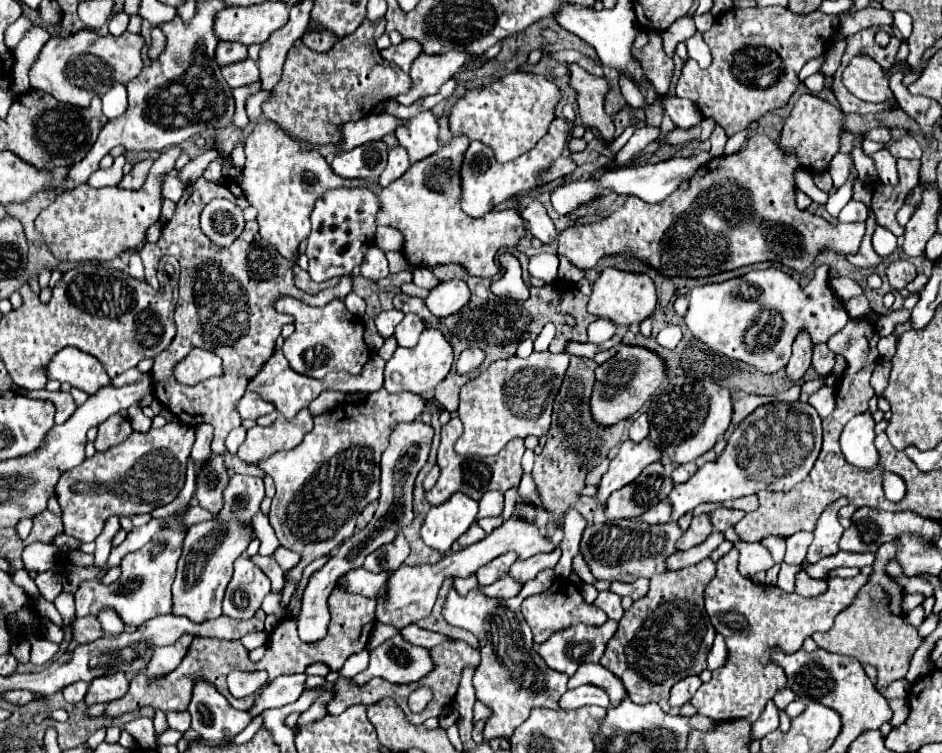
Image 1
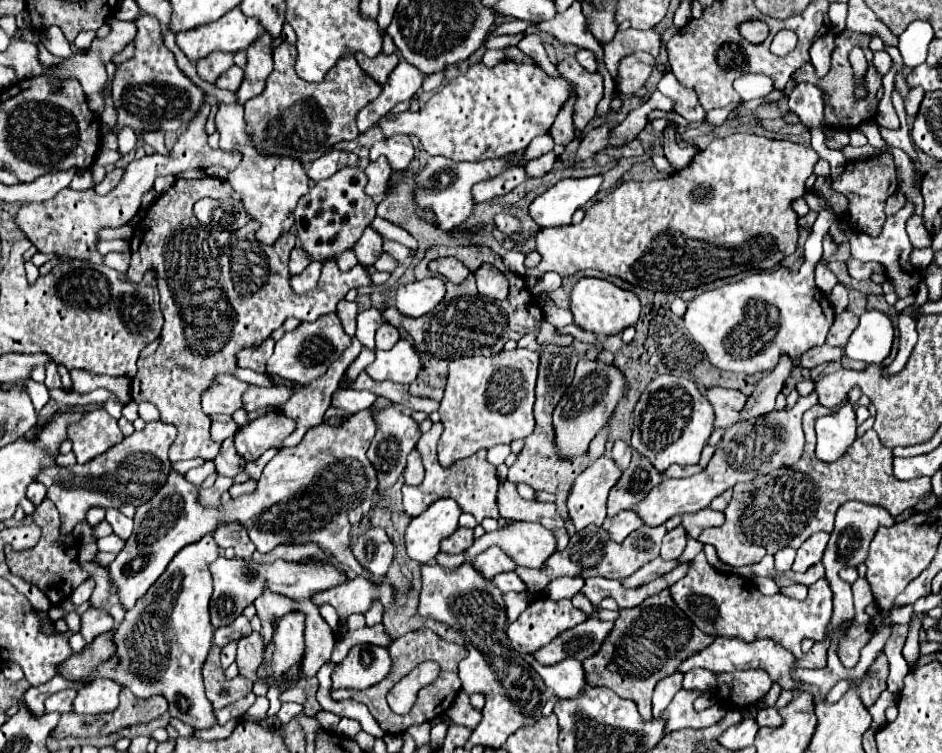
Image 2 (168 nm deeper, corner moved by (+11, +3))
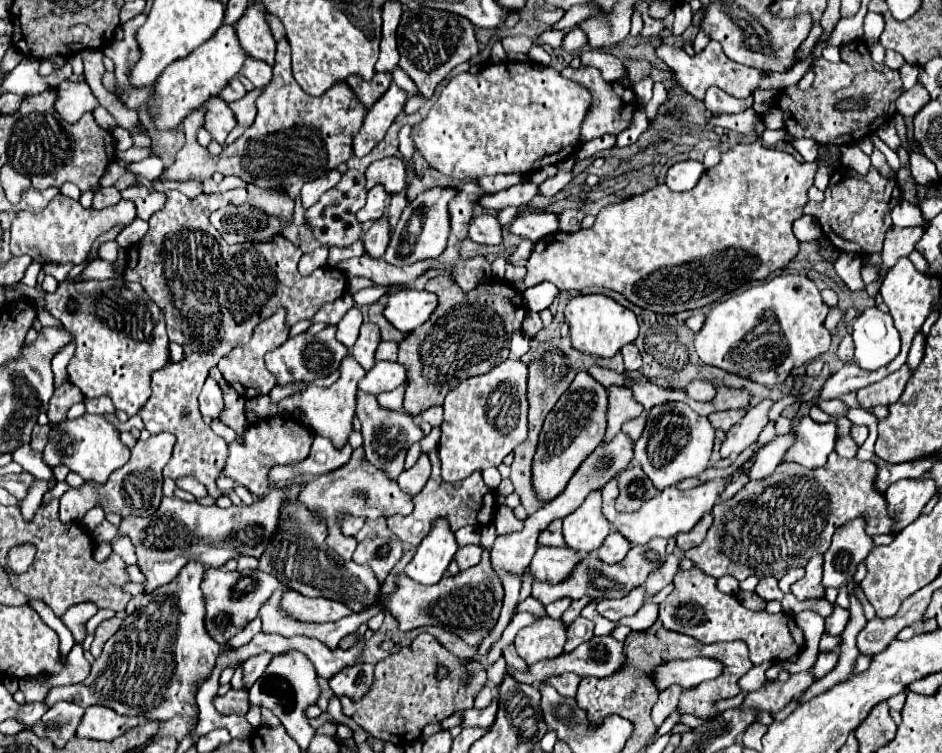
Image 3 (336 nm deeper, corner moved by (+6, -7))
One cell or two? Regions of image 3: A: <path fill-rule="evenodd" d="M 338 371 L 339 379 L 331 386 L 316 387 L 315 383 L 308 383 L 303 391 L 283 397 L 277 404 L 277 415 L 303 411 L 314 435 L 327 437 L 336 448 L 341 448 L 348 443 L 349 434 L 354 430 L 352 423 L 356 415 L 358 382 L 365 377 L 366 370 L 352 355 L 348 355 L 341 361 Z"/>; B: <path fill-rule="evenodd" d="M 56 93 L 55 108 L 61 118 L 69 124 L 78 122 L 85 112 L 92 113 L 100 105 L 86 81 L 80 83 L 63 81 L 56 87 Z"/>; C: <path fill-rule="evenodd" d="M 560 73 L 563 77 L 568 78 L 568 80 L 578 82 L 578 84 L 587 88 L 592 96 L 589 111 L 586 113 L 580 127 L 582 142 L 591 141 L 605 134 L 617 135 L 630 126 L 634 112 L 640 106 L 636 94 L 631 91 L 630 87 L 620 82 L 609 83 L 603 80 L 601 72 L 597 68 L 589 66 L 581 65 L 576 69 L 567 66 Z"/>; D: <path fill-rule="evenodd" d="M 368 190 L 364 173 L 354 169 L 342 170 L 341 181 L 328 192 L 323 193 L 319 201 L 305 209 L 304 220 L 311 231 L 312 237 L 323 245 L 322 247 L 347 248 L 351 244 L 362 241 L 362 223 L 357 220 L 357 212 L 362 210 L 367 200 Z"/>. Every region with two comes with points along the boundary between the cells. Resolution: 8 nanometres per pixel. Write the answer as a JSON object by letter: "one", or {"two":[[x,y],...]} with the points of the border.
{"A":"one","B":"one","C":"one","D":"one"}

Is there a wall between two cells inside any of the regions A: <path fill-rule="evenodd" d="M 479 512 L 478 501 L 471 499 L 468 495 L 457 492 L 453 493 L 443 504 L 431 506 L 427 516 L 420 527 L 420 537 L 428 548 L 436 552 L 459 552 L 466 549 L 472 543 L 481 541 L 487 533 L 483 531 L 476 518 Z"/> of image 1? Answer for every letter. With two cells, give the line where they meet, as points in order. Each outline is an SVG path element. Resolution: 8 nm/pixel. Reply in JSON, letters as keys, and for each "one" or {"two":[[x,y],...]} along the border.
{"A":{"two":[[475,522],[451,545],[452,551]]}}

